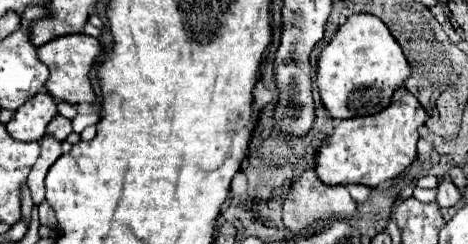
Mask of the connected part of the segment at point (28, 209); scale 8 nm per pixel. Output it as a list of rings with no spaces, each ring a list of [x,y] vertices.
[[[24,186],[24,188],[22,188],[22,220],[24,220],[26,224],[30,224],[32,208],[34,208],[34,202],[32,202],[32,198],[30,198],[30,190]]]

